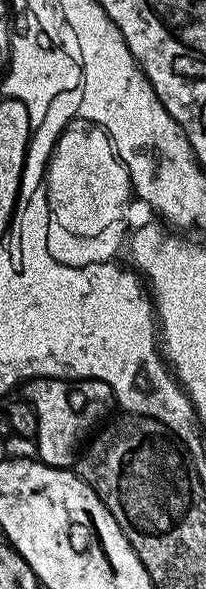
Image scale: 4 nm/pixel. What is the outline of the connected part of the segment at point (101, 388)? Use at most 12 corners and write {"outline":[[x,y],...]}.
{"outline":[[35,377],[45,465],[68,469],[115,405],[102,381]]}

